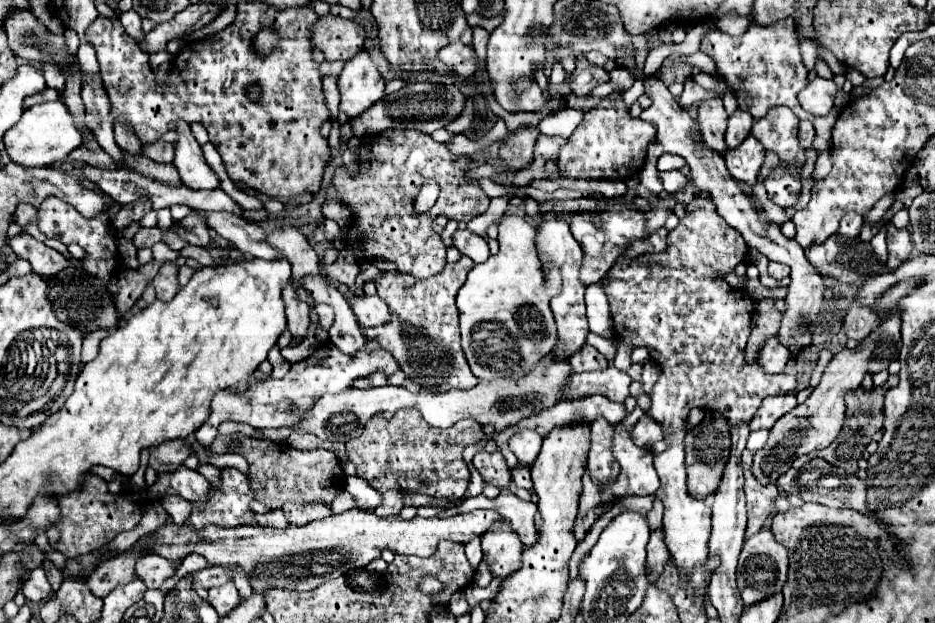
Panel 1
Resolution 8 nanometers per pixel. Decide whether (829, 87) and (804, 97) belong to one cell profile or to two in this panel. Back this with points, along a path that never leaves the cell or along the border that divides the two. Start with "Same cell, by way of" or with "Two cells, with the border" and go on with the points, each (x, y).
Same cell, by way of (819, 97)

